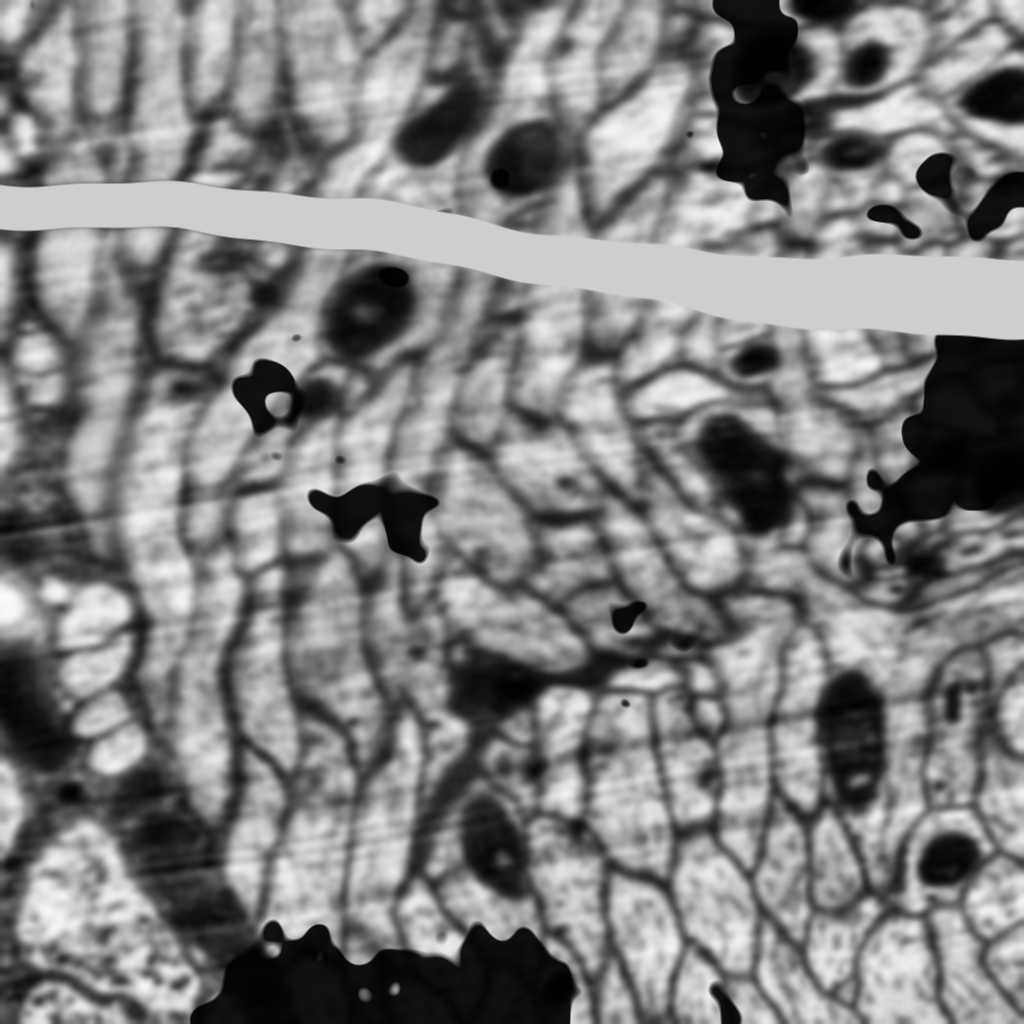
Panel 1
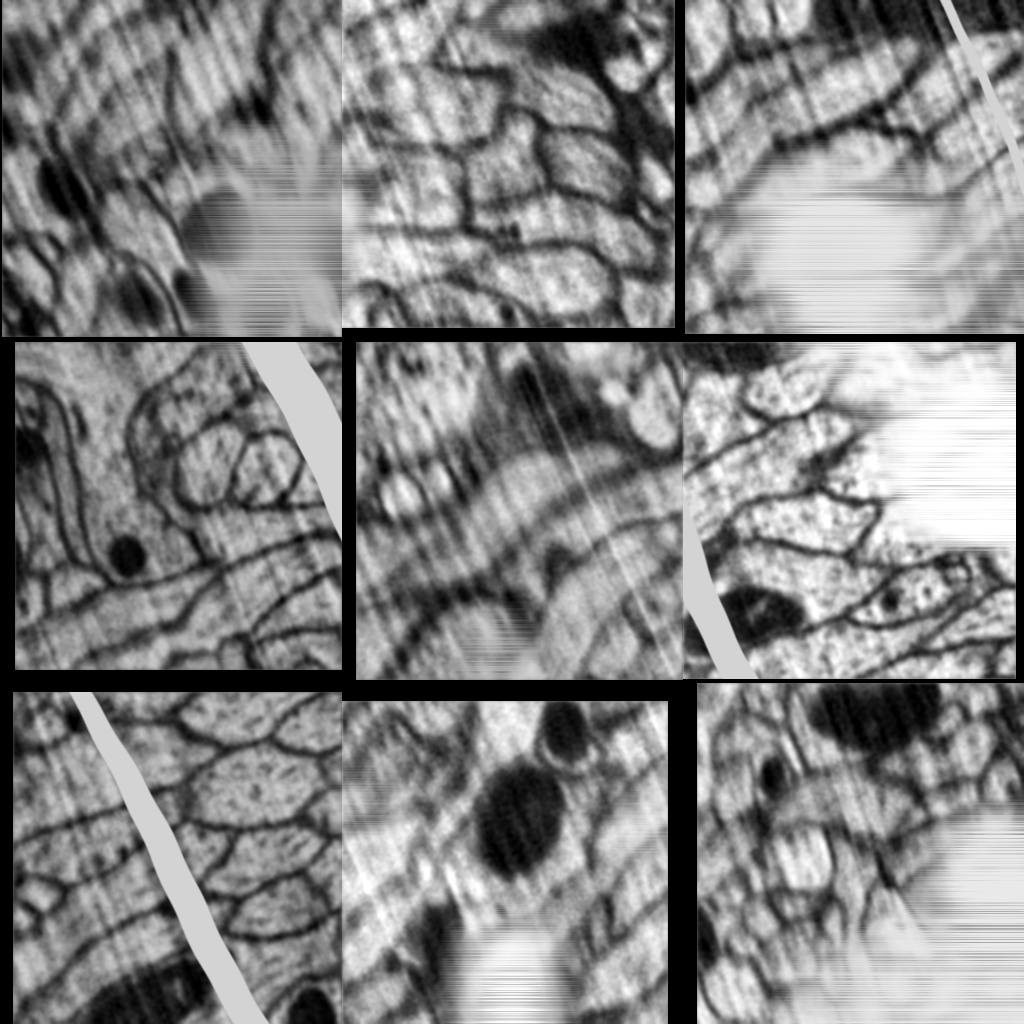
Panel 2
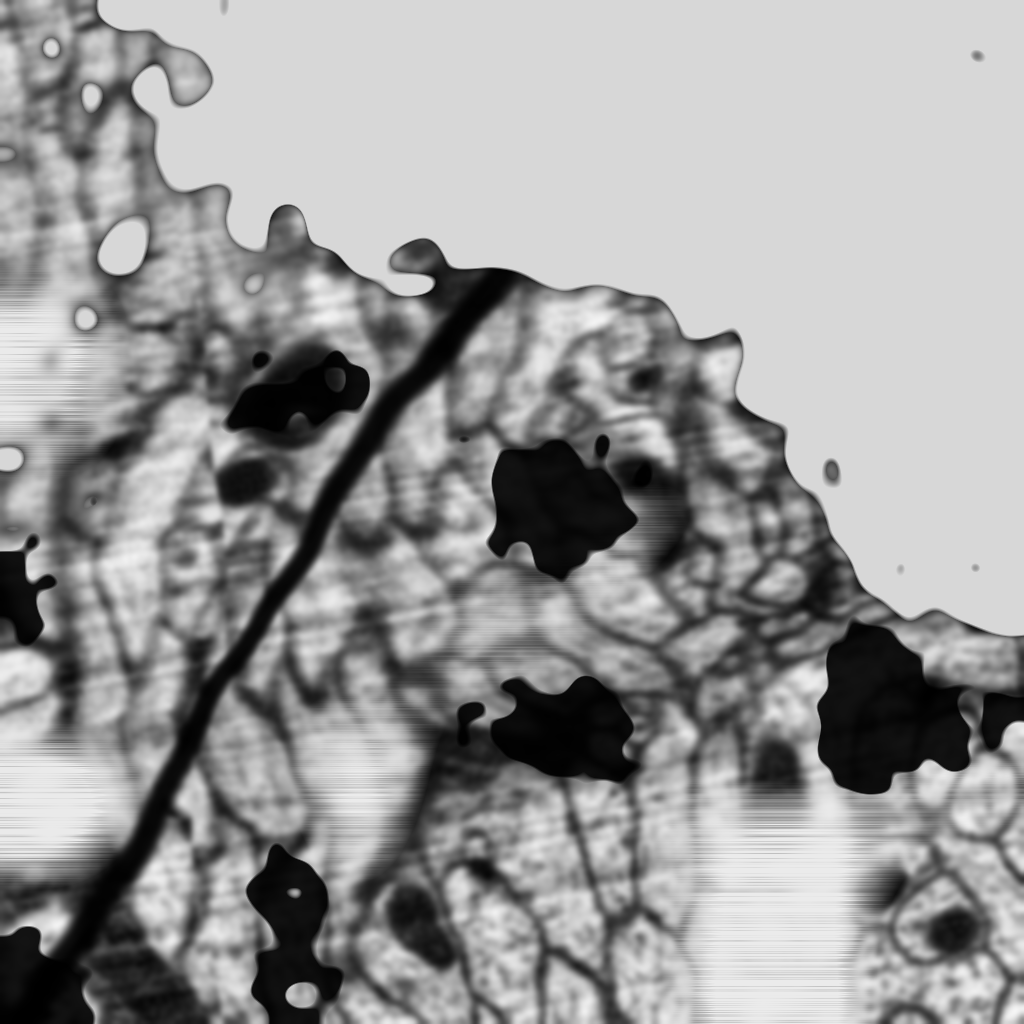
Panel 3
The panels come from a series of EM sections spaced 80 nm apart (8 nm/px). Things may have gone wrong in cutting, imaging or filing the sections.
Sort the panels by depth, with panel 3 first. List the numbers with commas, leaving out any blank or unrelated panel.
3, 2, 1

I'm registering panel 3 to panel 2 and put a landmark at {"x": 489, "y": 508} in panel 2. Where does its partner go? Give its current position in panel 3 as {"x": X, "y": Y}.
{"x": 9, "y": 481}

